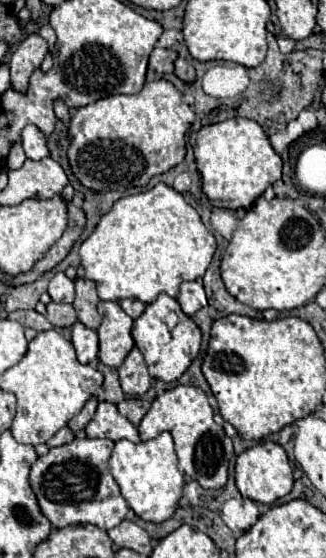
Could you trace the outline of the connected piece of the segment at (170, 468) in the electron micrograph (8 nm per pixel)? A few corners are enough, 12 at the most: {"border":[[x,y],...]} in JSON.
{"border":[[169,433],[117,441],[109,471],[143,521],[175,513],[185,475]]}

